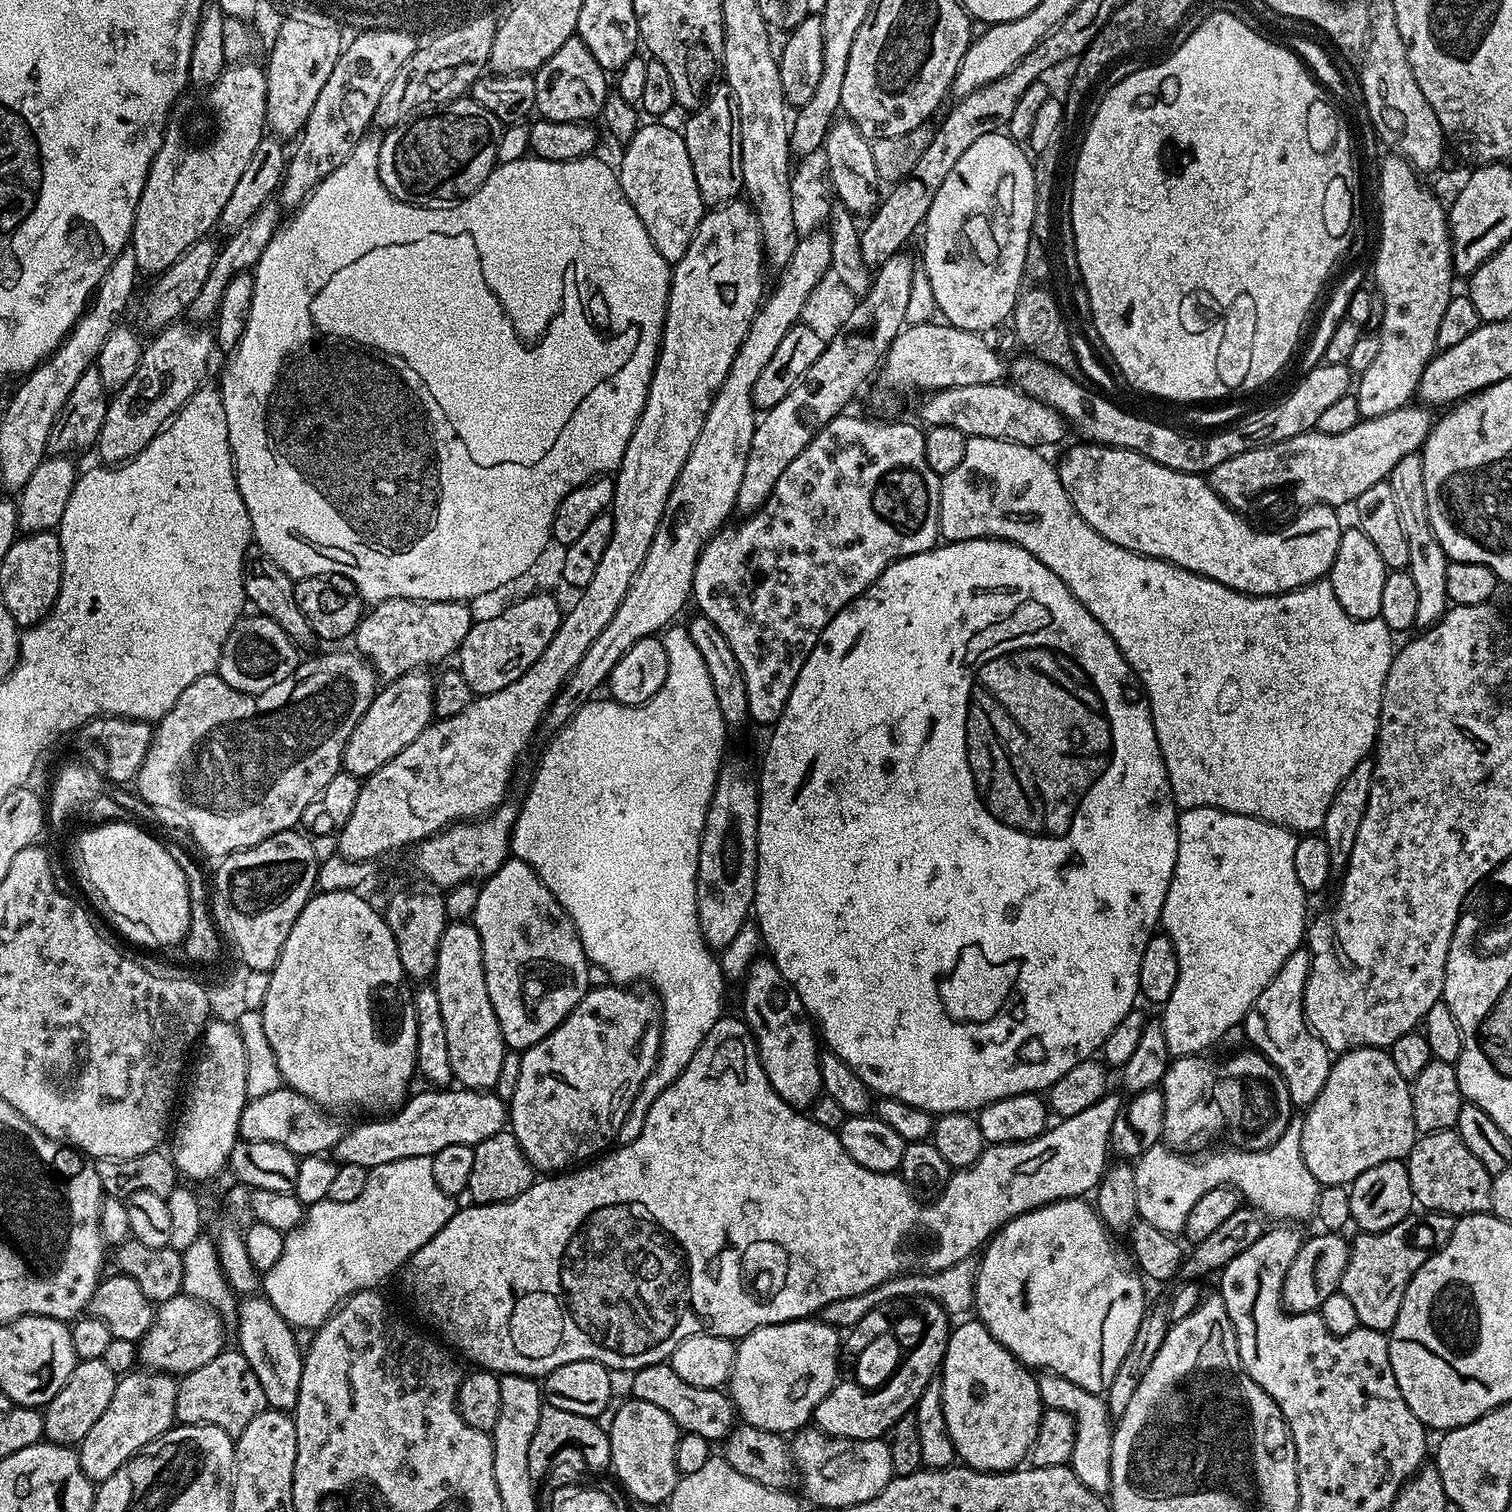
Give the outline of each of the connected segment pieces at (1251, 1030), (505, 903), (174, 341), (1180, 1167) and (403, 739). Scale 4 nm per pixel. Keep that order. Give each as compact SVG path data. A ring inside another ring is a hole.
M1301 946L1282 962L1282 970L1274 974L1270 986L1258 994L1254 1006L1244 1015L1242 1029L1255 1051L1264 1055L1284 1076L1293 1105L1307 1106L1315 1102L1326 1086L1326 1078L1332 1069L1333 1053L1318 1037L1313 1036L1304 1019L1304 991L1312 973L1312 955Z
M509 858L495 874L480 884L478 906L474 910L471 923L476 925L478 938L482 942L486 990L490 994L490 1006L494 1006L494 1014L498 1018L505 1045L512 1050L523 1050L542 1042L542 1038L553 1032L590 991L588 956L584 953L574 922L562 910L554 894L546 890L546 886L538 878L538 874L534 874L529 864ZM552 988L560 988L556 1008L536 1008L540 1000L551 994Z
M177 322L143 345L134 376L109 399L105 410L105 421L94 445L105 465L127 464L135 458L205 383L212 348L214 352L213 333L206 329L192 322Z
M1293 1122L1269 1148L1248 1152L1245 1148L1224 1146L1221 1152L1201 1150L1195 1154L1177 1152L1161 1142L1150 1146L1135 1161L1138 1186L1138 1217L1169 1234L1184 1232L1194 1204L1207 1191L1227 1186L1236 1190L1249 1205L1264 1212L1272 1222L1313 1219L1316 1196L1321 1185L1306 1170L1302 1158L1302 1123Z
M424 670L408 672L399 676L396 680L389 680L377 691L376 696L370 702L366 714L354 726L350 738L344 747L343 771L361 778L367 778L373 772L377 772L390 758L394 758L422 730L427 728L433 719L432 710L432 686L433 677Z

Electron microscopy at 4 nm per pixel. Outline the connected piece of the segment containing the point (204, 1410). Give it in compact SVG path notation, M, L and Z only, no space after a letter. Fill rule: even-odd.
M225 1350L218 1358L210 1358L206 1366L198 1366L198 1370L179 1377L176 1386L176 1418L182 1424L213 1424L230 1437L237 1437L250 1426L250 1421L258 1418L268 1407L266 1394L254 1370L250 1370L250 1362L239 1350Z

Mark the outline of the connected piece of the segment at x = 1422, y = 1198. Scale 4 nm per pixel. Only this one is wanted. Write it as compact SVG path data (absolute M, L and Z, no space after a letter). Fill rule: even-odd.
M1455 1130L1447 1132L1429 1132L1421 1135L1416 1141L1416 1145L1410 1150L1410 1154L1406 1157L1408 1173L1410 1174L1410 1186L1412 1187L1412 1199L1417 1205L1420 1204L1424 1210L1428 1212L1448 1212L1451 1216L1461 1217L1469 1216L1475 1212L1491 1212L1492 1210L1492 1177L1493 1173L1486 1170L1486 1166L1482 1166L1482 1162L1478 1162L1478 1158L1474 1158L1474 1154L1470 1154L1470 1150L1466 1150L1466 1146L1462 1142L1462 1138Z

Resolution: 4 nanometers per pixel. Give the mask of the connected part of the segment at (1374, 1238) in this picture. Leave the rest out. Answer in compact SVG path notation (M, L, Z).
M1409 1214L1394 1226L1381 1232L1360 1232L1357 1240L1350 1244L1350 1262L1346 1262L1346 1270L1342 1274L1339 1288L1370 1288L1370 1294L1378 1294L1378 1326L1380 1332L1391 1333L1394 1322L1398 1318L1398 1310L1402 1306L1402 1298L1406 1294L1406 1286L1412 1281L1412 1275L1424 1265L1426 1252L1416 1244L1411 1244L1408 1239L1416 1228L1415 1215Z

